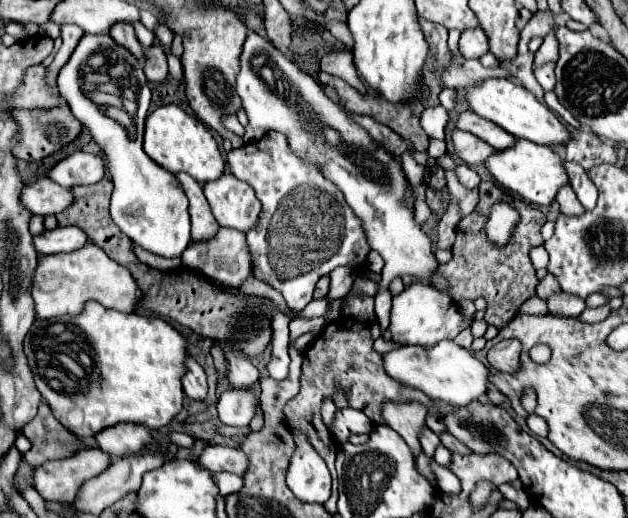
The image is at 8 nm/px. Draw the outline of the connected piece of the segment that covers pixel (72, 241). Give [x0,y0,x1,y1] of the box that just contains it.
[34,226,88,254]

